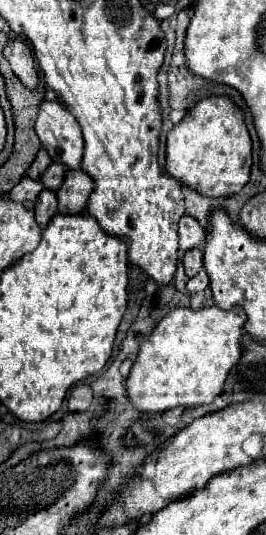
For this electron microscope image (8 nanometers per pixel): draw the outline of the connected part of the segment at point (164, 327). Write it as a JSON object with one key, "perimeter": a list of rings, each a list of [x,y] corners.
{"perimeter":[[[206,307],[206,309],[172,309],[152,331],[152,335],[142,341],[136,361],[130,369],[126,379],[126,395],[132,401],[134,409],[142,413],[162,413],[172,407],[200,407],[212,403],[224,387],[226,375],[234,363],[238,363],[238,355],[242,355],[240,337],[244,333],[246,315],[240,307],[232,307],[228,311],[220,307]]]}

